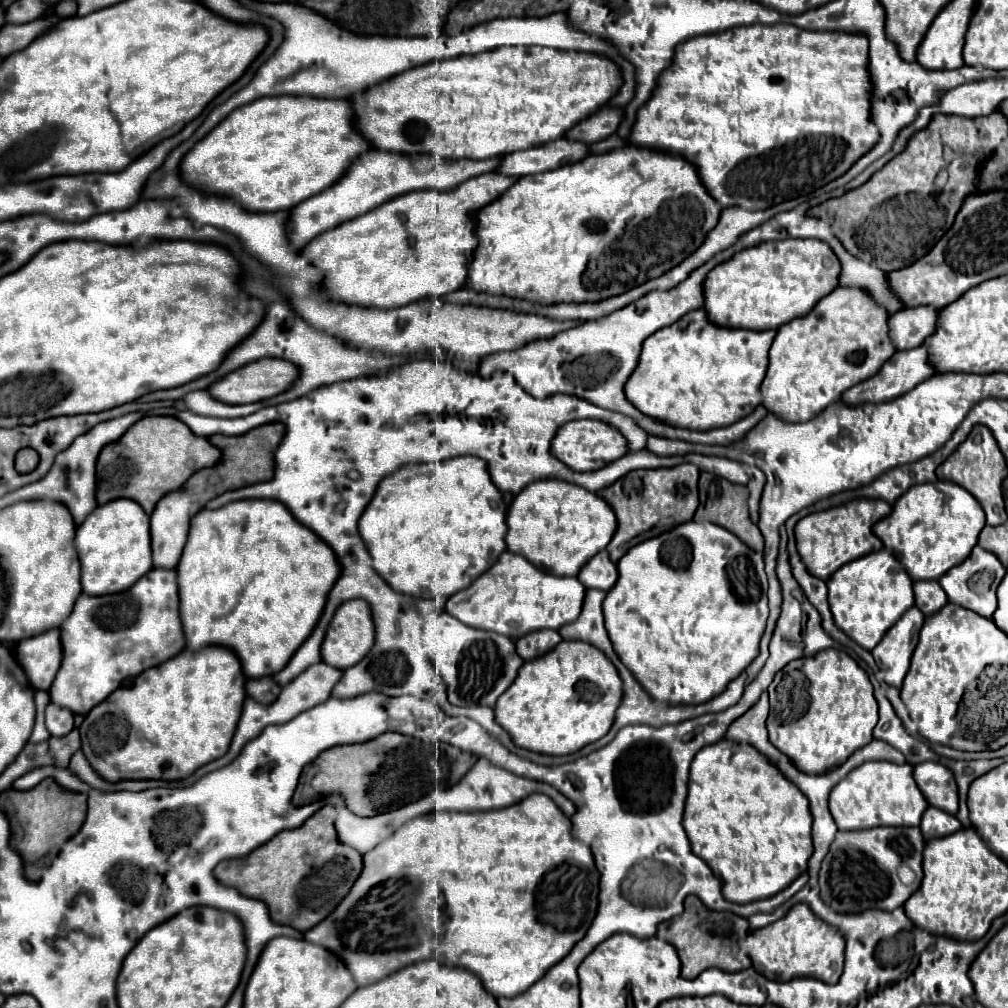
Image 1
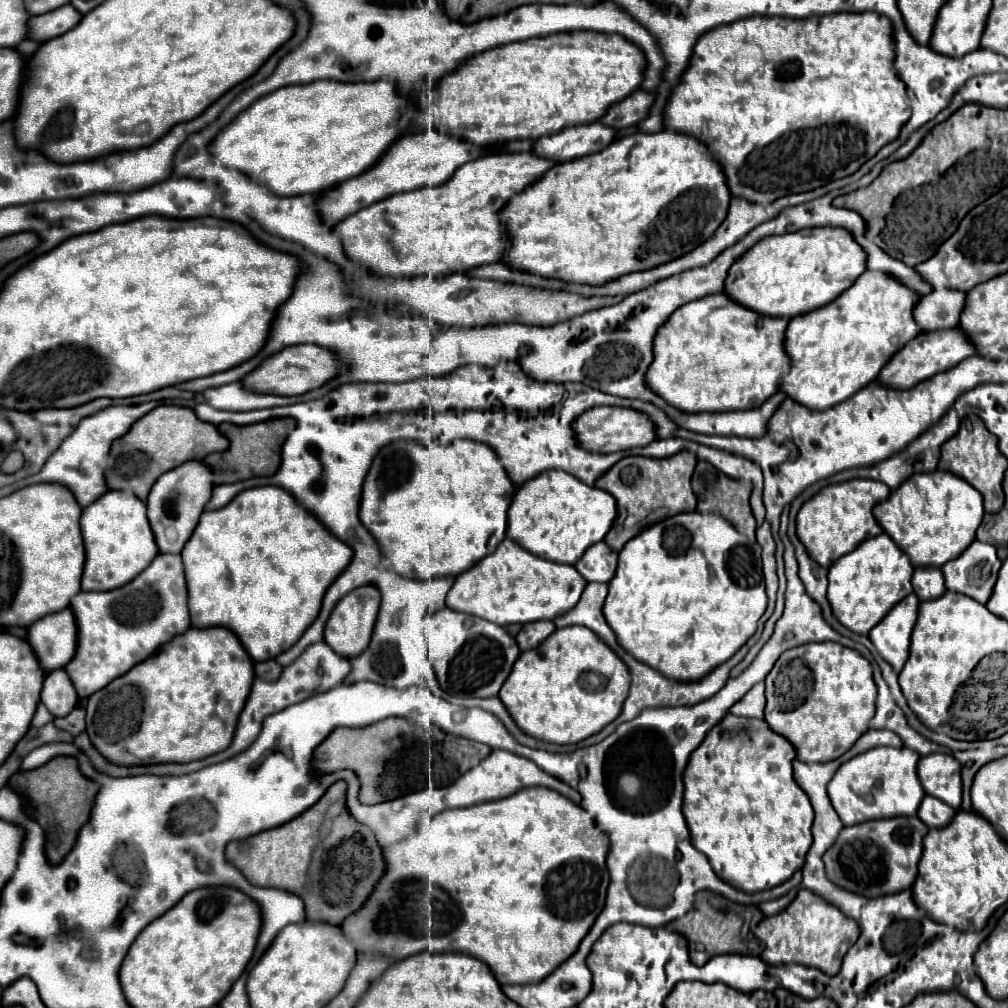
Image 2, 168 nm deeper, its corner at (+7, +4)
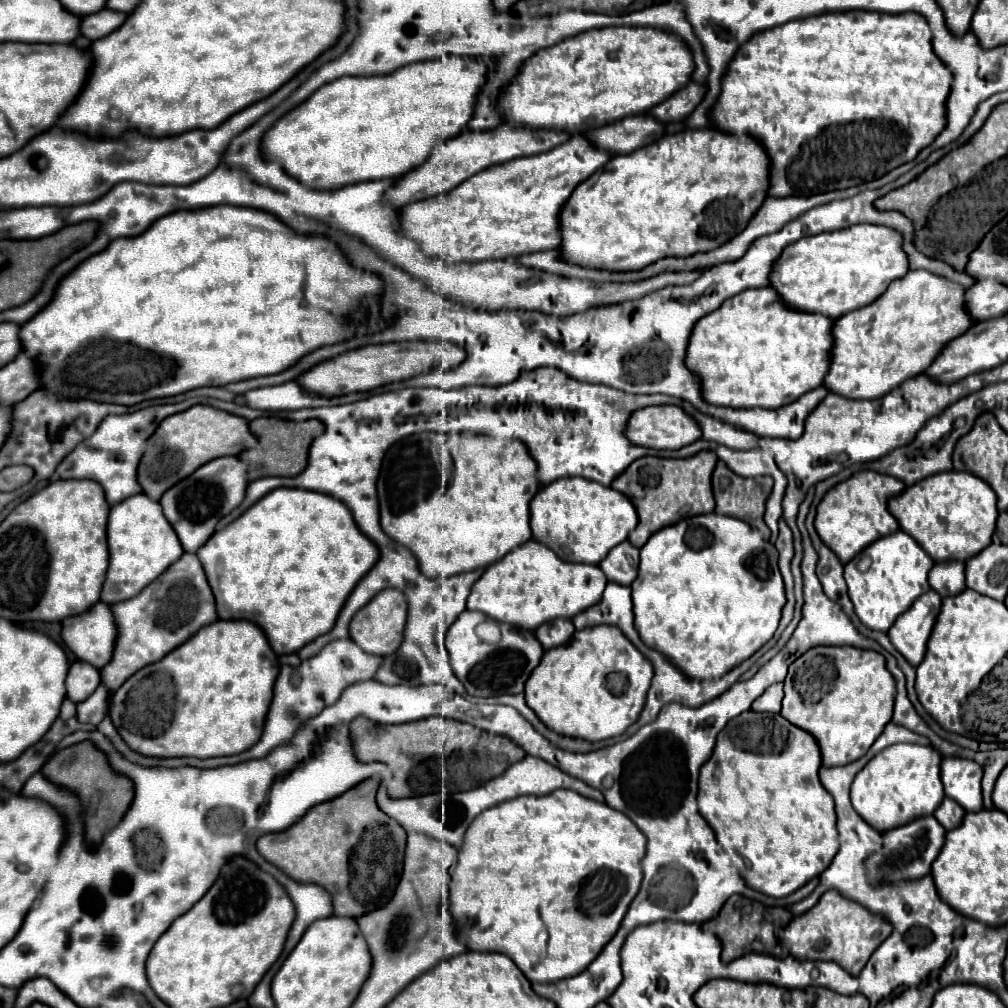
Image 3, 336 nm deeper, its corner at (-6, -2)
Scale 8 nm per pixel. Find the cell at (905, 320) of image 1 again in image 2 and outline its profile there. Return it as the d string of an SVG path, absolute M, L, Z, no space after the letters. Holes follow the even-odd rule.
M933 290L923 296L913 308L913 320L925 330L947 330L959 324L959 310L963 308L963 292L957 290Z

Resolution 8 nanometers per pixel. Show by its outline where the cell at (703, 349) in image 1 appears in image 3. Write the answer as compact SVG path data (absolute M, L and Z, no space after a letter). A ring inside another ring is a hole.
M768 286L768 288L754 288L754 290L744 290L738 296L734 296L732 300L726 300L716 312L704 316L704 320L700 320L690 336L690 344L688 344L688 354L686 354L686 364L688 368L692 368L694 372L698 372L698 376L702 376L702 388L704 388L704 398L710 404L716 406L732 406L732 408L780 408L784 404L790 404L792 400L798 400L802 394L818 388L824 384L824 378L830 370L832 364L832 328L834 328L834 318L822 316L822 314L808 314L808 312L800 312L800 310L792 310L780 296L778 292Z

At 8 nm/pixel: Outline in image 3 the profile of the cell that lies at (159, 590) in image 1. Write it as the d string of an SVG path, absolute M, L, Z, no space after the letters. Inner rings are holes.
M188 552L152 584L148 584L138 596L114 604L112 612L116 616L120 636L116 640L116 654L112 664L100 670L102 684L106 684L110 692L116 692L124 680L138 672L138 668L144 668L144 664L152 664L164 658L168 652L172 652L172 648L184 644L184 640L194 636L202 626L218 620L216 600L206 580L204 568L198 556Z

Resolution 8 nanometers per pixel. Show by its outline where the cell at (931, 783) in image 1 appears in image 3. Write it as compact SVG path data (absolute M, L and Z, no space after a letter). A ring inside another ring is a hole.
M948 756L942 760L942 784L948 798L956 800L964 810L976 812L984 808L982 802L984 770L974 760Z

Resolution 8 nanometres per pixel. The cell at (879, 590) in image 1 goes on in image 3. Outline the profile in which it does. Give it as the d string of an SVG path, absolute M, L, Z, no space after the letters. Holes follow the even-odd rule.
M896 530L888 536L882 536L880 540L872 542L864 552L860 552L852 562L844 566L844 578L848 584L848 594L854 604L854 610L858 618L872 630L886 632L894 620L906 612L912 602L930 590L928 584L928 572L934 566L934 560L920 548L920 544L908 536L904 530ZM862 556L870 556L872 564L866 572L858 570L858 560Z

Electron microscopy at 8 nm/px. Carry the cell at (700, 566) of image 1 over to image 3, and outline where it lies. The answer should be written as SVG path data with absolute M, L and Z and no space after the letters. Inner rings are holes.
M720 514L684 518L650 536L640 552L638 578L632 582L634 624L646 644L660 648L676 660L688 676L710 680L730 672L734 666L760 650L776 632L786 604L784 582L778 570L778 550L744 520Z

